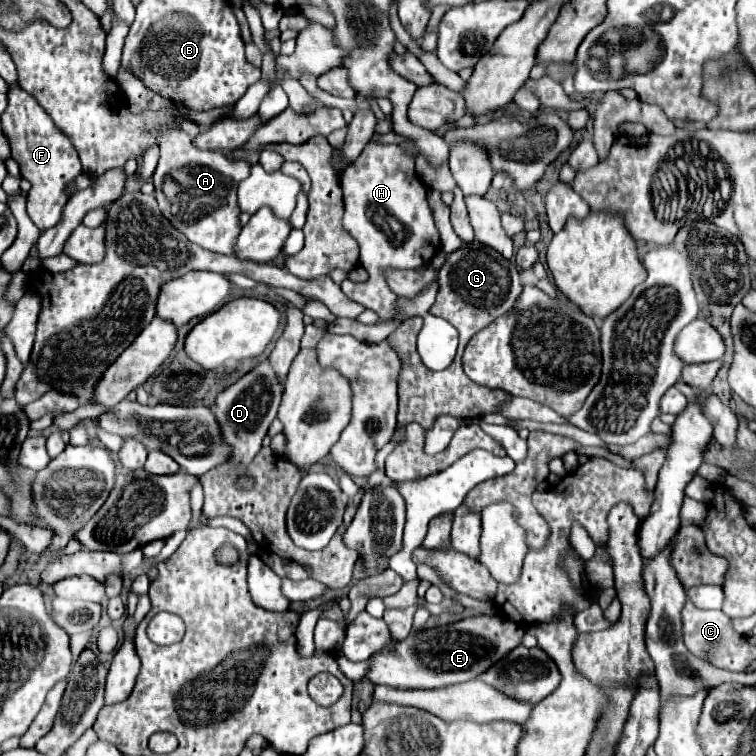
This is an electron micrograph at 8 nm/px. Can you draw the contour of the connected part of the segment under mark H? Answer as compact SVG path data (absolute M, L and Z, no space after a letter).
M369 143L357 161L343 171L341 189L345 195L345 215L341 225L357 241L361 251L359 263L369 273L369 279L364 283L345 279L341 289L351 301L361 303L363 307L375 311L383 321L389 321L399 315L399 307L397 295L387 285L385 271L419 269L429 263L439 249L439 234L440 248L447 254L464 243L452 228L450 209L442 201L440 192L431 189L427 196L427 187L419 177L415 177L413 159L399 145Z

